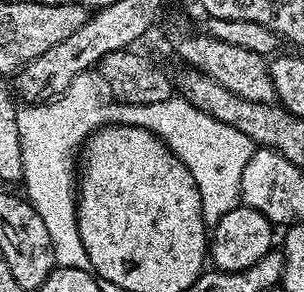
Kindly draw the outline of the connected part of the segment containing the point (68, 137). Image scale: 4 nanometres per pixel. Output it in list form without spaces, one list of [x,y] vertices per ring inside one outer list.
[[[93,72],[81,73],[69,84],[59,97],[51,101],[35,105],[23,106],[16,114],[17,129],[20,135],[22,187],[24,196],[30,206],[40,215],[44,228],[48,231],[48,239],[52,239],[55,266],[63,269],[90,269],[88,251],[84,251],[84,243],[78,230],[78,210],[76,208],[76,161],[72,159],[72,149],[77,150],[90,135],[92,127],[104,124],[123,124],[140,126],[157,134],[173,151],[189,171],[200,193],[202,215],[208,225],[218,222],[228,211],[241,204],[240,179],[248,159],[254,154],[255,144],[243,132],[230,127],[214,116],[200,111],[189,100],[175,95],[167,100],[152,104],[124,104],[111,96],[109,89],[101,77]]]

